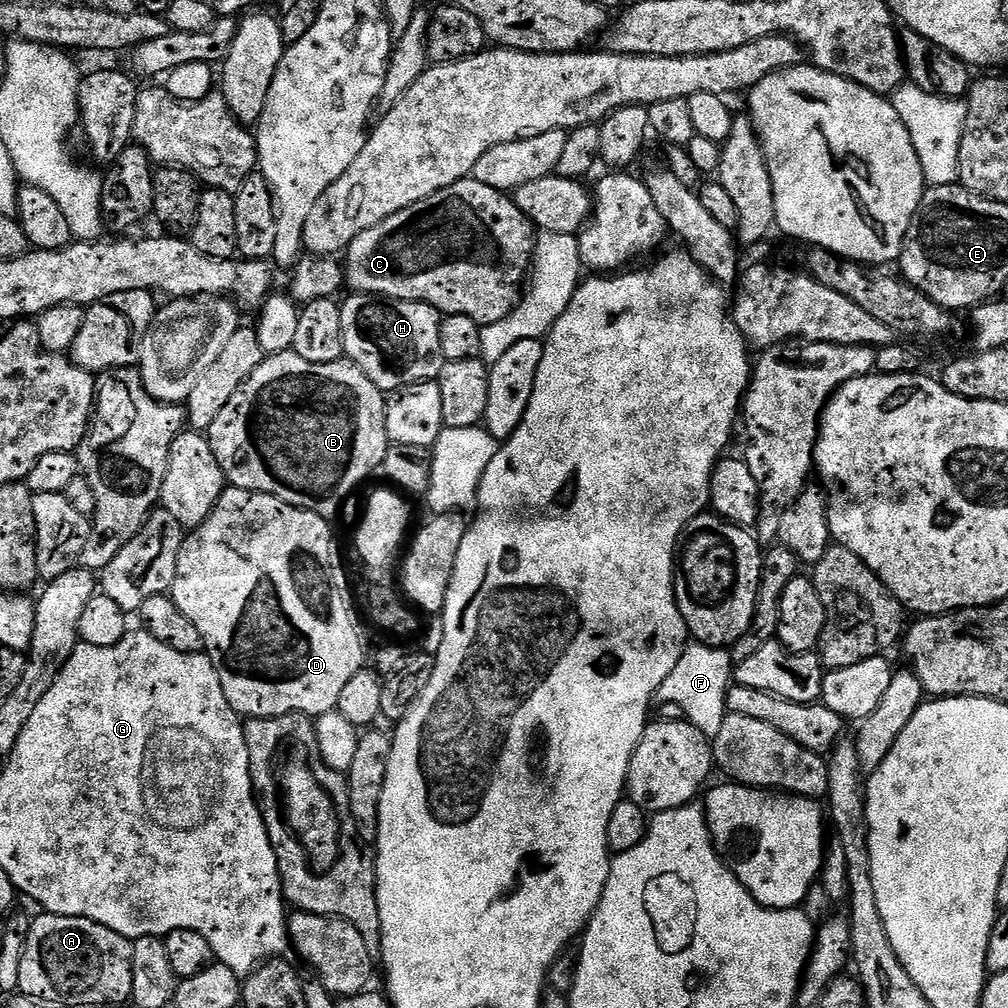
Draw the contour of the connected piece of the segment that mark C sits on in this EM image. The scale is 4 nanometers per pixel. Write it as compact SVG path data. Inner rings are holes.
M465 178L438 190L434 194L430 194L430 198L422 198L422 202L414 202L414 206L406 206L402 210L398 210L398 214L390 214L390 218L378 222L378 226L370 226L370 230L362 230L362 234L358 234L358 238L354 238L354 242L348 244L346 255L343 257L343 259L345 258L345 260L342 260L344 284L347 287L352 287L351 291L356 294L367 294L373 298L387 298L389 301L418 300L425 304L433 304L442 314L469 316L477 324L487 326L497 324L516 307L522 295L522 285L530 272L533 247L533 225L516 209L514 204L505 196L505 193L477 180Z

